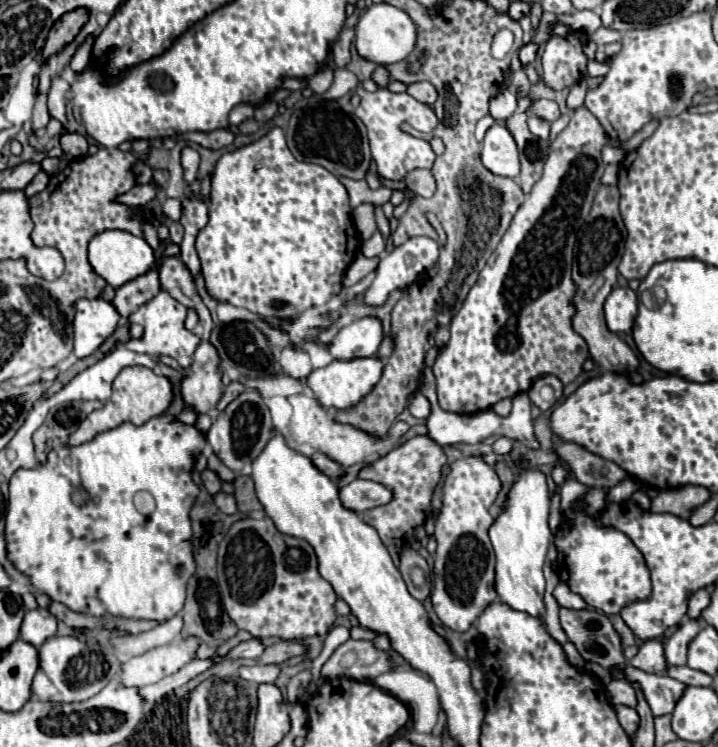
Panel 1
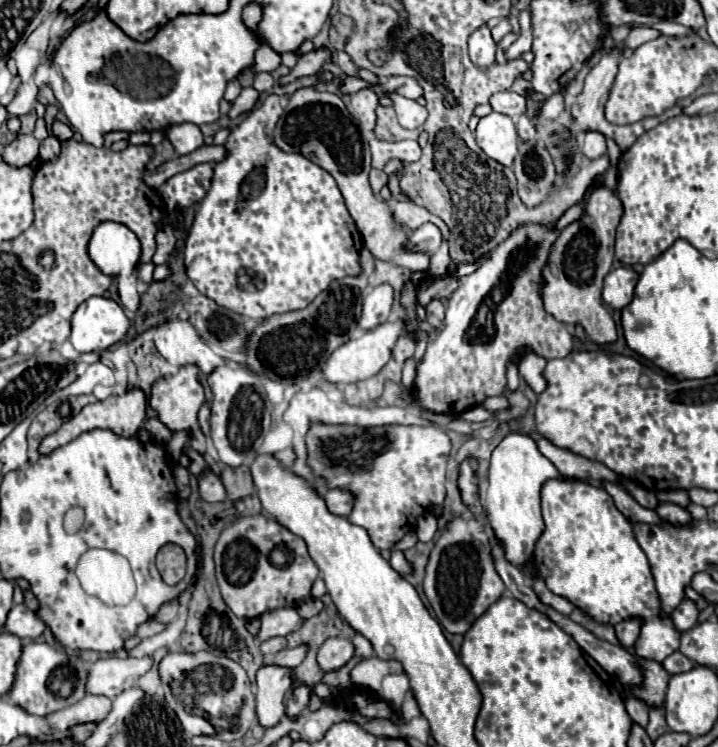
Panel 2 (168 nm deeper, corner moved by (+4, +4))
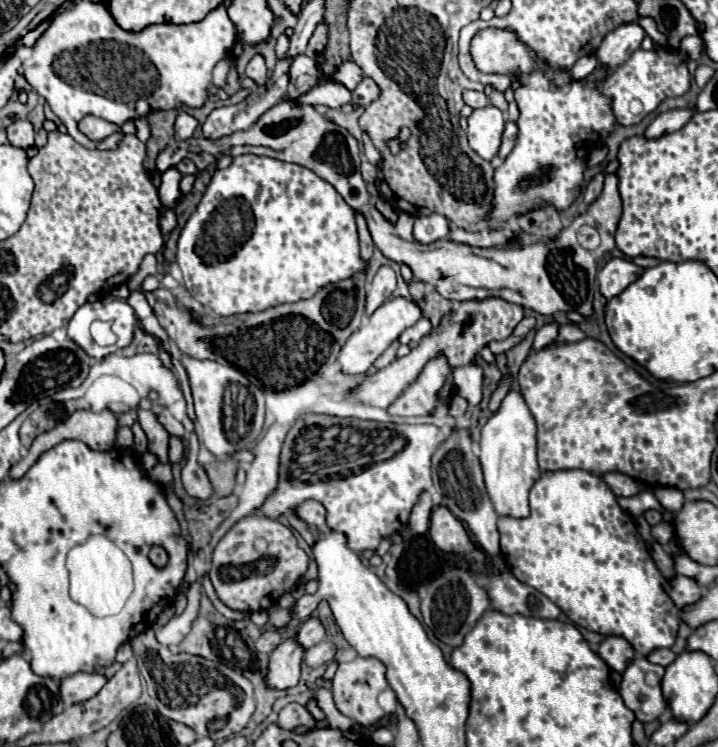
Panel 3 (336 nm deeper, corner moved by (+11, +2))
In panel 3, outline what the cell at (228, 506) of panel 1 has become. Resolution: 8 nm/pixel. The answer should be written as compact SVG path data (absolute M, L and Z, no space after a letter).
M191 431L187 435L187 441L189 441L189 453L187 453L185 467L181 471L185 491L195 499L209 499L213 495L213 487L211 487L211 481L209 481L205 469L197 463L197 453L201 447L197 433Z

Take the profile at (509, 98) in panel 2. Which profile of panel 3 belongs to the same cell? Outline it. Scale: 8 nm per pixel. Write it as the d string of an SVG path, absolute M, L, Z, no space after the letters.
M465 91L465 93L463 93L463 99L465 99L465 103L467 103L469 107L473 107L473 109L491 105L489 97L487 97L485 93L479 93L479 91Z

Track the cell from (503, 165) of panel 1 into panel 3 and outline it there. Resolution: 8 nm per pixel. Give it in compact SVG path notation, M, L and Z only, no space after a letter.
M489 105L483 109L475 109L469 117L469 129L467 129L467 139L471 149L487 161L497 157L503 125L505 125L503 113L497 107Z

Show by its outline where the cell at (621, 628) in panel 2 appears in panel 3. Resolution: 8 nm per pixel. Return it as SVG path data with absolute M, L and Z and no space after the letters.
M617 635L605 637L597 653L617 673L623 673L625 667L627 667L627 663L635 657L635 651L629 645L629 641L623 639L623 637L617 637Z

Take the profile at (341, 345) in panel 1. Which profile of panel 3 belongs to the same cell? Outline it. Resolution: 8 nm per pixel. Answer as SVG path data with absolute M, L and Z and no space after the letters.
M381 267L373 279L373 283L369 285L367 291L367 303L365 303L365 315L373 315L395 291L395 273L391 267Z

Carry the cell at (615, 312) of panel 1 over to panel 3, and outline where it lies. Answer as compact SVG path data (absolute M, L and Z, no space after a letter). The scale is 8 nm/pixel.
M611 259L599 273L597 273L597 281L599 281L599 291L605 299L613 299L615 295L619 295L627 285L631 285L639 275L643 273L641 267L637 267L635 263L631 263L629 259Z

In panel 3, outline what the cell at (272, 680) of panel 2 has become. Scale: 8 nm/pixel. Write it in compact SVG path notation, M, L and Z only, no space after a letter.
M295 639L283 641L271 655L269 655L269 671L265 675L265 685L269 689L289 689L299 683L301 675L301 661L303 649L295 643Z

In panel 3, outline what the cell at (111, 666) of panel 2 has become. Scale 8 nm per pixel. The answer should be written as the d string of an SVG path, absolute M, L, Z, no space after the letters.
M99 671L93 673L75 673L69 675L65 679L61 679L61 697L65 701L65 705L75 705L75 703L83 703L91 697L95 697L103 685L109 679L105 675L101 675Z

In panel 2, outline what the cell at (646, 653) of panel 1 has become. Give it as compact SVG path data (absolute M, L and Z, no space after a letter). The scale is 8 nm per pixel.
M558 477L558 479L550 479L550 481L544 483L544 487L542 487L542 515L544 515L546 527L544 527L544 533L540 535L540 539L536 541L536 547L534 547L534 563L536 563L538 575L544 579L546 587L548 587L552 593L556 593L556 595L568 599L574 607L582 609L590 619L596 619L598 623L606 623L614 626L621 621L626 621L626 619L632 619L632 617L640 619L640 637L638 637L638 641L636 641L636 655L640 655L640 657L644 657L644 659L654 659L654 661L658 661L658 663L662 663L670 653L678 651L678 647L680 647L680 631L676 631L676 627L674 627L674 623L672 623L672 617L662 617L662 605L660 605L658 591L656 591L656 587L654 587L654 577L652 577L652 573L650 573L650 563L648 563L648 559L646 559L642 547L640 547L638 541L636 541L636 535L634 535L634 529L632 529L632 521L626 519L626 517L616 509L614 499L612 499L602 487L594 487L594 485L584 483L584 481L578 481L578 479L560 479L560 477Z

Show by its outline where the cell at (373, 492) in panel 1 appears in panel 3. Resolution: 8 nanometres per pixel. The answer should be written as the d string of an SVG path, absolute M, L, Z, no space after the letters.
M305 501L297 507L297 515L309 525L309 527L319 527L319 529L325 529L325 507L319 503L319 501Z

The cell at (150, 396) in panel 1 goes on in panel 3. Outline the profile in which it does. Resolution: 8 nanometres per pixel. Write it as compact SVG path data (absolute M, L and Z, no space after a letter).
M103 409L103 411L99 411L99 413L95 413L95 411L75 411L67 421L63 421L63 423L59 423L57 427L53 427L51 431L45 431L45 433L41 433L41 435L37 435L35 437L35 441L33 441L33 445L31 445L31 449L29 449L29 453L17 463L17 465L13 465L13 469L11 469L11 477L13 479L21 479L27 471L29 471L29 467L45 453L45 451L49 451L51 447L55 447L55 445L59 445L61 441L65 441L65 439L79 439L79 441L85 441L93 451L109 451L115 443L115 437L117 437L117 415L113 413L113 411L109 411L109 409Z

